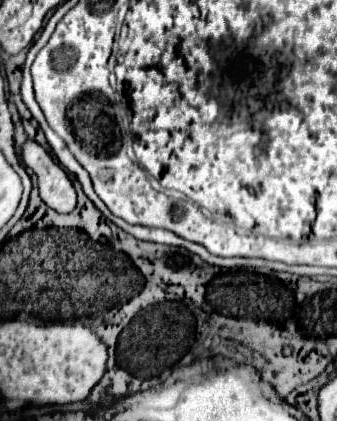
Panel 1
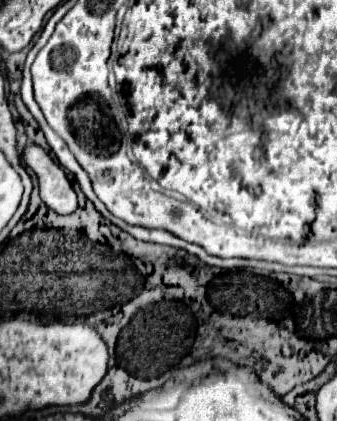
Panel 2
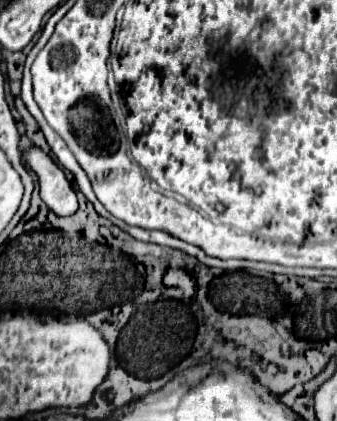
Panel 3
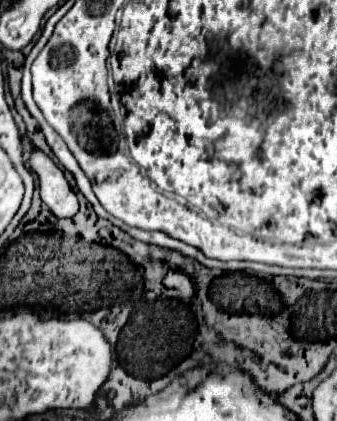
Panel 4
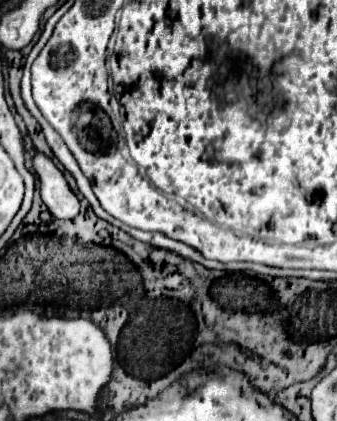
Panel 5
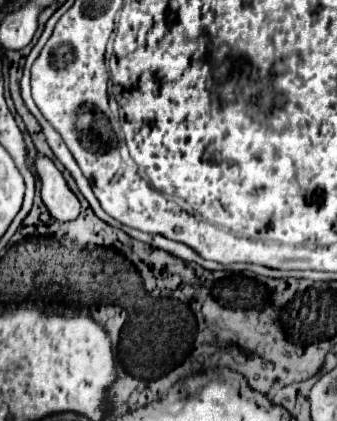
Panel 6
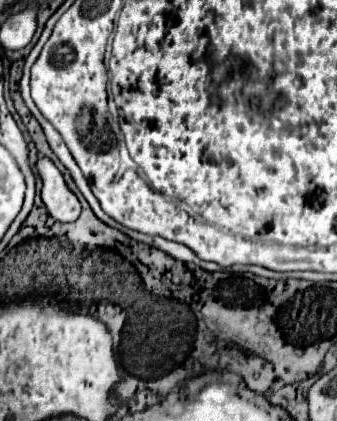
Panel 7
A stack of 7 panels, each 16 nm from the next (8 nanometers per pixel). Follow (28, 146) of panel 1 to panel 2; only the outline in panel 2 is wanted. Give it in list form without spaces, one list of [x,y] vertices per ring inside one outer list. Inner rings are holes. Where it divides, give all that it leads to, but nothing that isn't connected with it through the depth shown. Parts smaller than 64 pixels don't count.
[[[34,142],[24,146],[24,162],[38,176],[40,198],[58,214],[70,214],[76,208],[76,192],[66,172],[48,156],[44,148]]]

